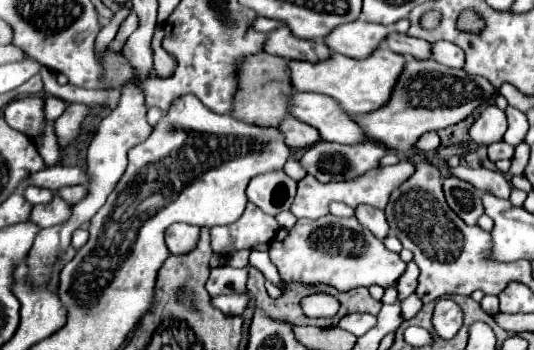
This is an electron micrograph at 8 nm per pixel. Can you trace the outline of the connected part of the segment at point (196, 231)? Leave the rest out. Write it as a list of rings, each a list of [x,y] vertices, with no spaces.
[[[174,223],[166,229],[166,245],[172,255],[190,253],[196,247],[198,239],[200,239],[200,227],[196,225]]]

